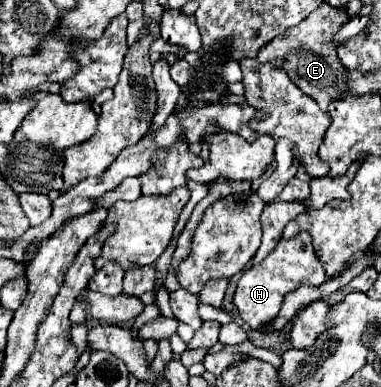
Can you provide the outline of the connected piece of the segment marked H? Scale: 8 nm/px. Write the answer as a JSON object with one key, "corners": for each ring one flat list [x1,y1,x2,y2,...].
{"corners":[[300,231,294,239,282,239,274,251,270,251,270,255,250,267,238,281,238,289,234,293,234,305,240,311,240,317,252,327,252,329,260,329,268,323,272,323,278,317,278,311,284,303,284,297,302,287,302,285,322,285,326,281,326,273,316,257,312,239,308,231]]}

